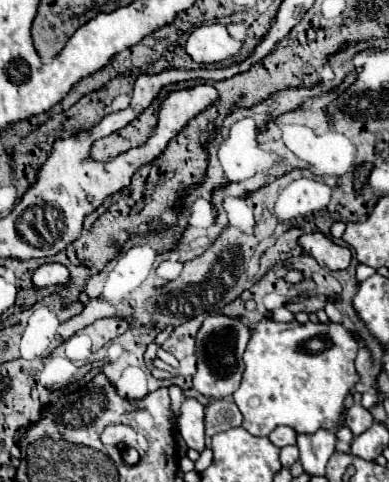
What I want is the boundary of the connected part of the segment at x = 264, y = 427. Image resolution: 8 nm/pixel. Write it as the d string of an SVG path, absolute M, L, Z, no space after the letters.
M263 319L255 323L255 333L245 349L245 373L241 379L241 387L233 393L233 399L243 413L243 427L251 435L269 435L277 425L287 425L297 433L315 433L317 429L333 431L337 419L343 413L343 399L359 381L359 373L355 369L355 355L359 351L359 341L353 331L343 323L277 323L273 319Z

